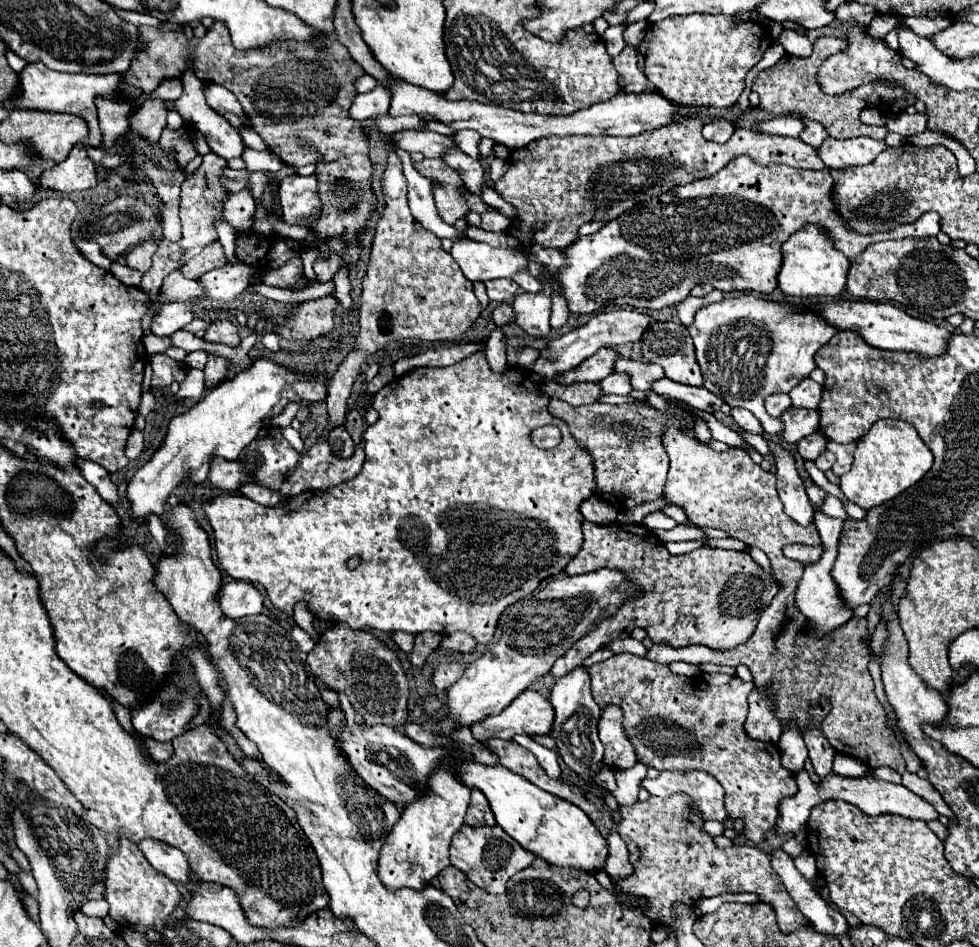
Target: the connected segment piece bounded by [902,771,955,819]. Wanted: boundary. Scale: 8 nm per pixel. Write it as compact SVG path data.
M902 773L902 785L908 787L912 793L916 793L918 797L924 797L924 801L932 803L936 807L936 811L948 819L954 819L955 815L944 803L944 799L938 795L938 791L932 787L932 783L928 783L928 779L920 779L916 773Z

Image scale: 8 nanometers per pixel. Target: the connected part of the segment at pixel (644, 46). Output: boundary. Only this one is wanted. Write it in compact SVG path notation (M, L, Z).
M692 13L686 17L664 19L662 23L652 23L646 31L644 41L638 45L640 69L646 79L656 87L660 95L676 103L705 107L732 107L746 87L748 71L762 59L770 45L770 33L758 23L740 23L736 29L730 27L732 17L728 15L702 15Z

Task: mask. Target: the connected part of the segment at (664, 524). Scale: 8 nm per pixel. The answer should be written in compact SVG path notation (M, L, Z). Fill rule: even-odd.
M654 511L654 513L650 513L648 517L644 517L644 521L642 521L646 527L650 527L652 531L654 529L674 529L676 525L686 525L686 527L696 527L692 521L684 521L684 523L676 523L674 519L670 519L670 517L666 517L666 515L662 515L660 511Z

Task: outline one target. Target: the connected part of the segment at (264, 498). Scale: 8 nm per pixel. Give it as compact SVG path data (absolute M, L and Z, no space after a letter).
M242 487L242 493L260 505L276 507L276 493L268 491L266 487Z

